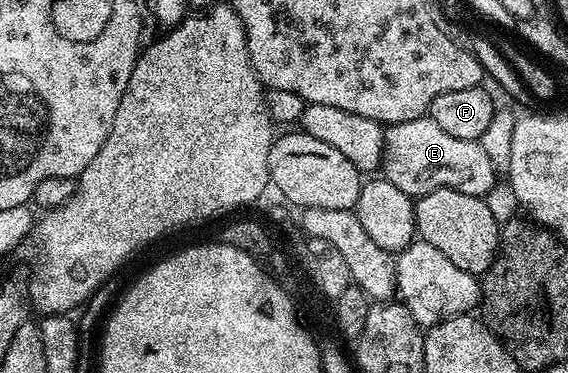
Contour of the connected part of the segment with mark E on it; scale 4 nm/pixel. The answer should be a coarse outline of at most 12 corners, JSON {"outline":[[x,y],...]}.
{"outline":[[430,115],[384,131],[381,172],[412,198],[486,197],[495,163]]}

